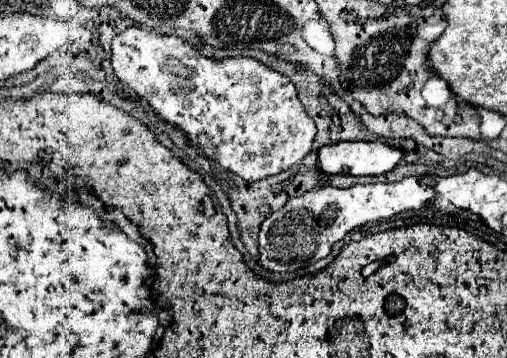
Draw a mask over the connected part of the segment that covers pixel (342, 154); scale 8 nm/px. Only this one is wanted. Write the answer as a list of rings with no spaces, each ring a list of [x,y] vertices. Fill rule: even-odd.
[[[338,141],[326,145],[318,153],[318,165],[326,173],[348,173],[348,175],[382,175],[392,171],[402,159],[404,151],[380,141]]]

